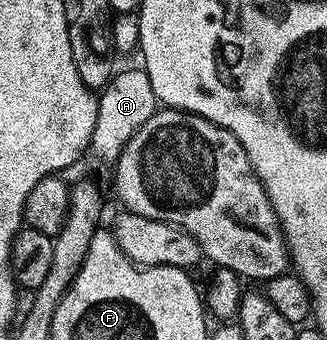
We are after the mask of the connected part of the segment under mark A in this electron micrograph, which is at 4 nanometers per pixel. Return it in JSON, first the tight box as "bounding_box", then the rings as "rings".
{"bounding_box":[87,68,159,166],"rings":[[[143,68],[120,69],[113,75],[110,83],[102,89],[98,102],[97,122],[87,152],[97,163],[113,166],[123,153],[124,146],[157,111],[159,103],[153,94],[152,83],[149,82],[146,69]]]}

